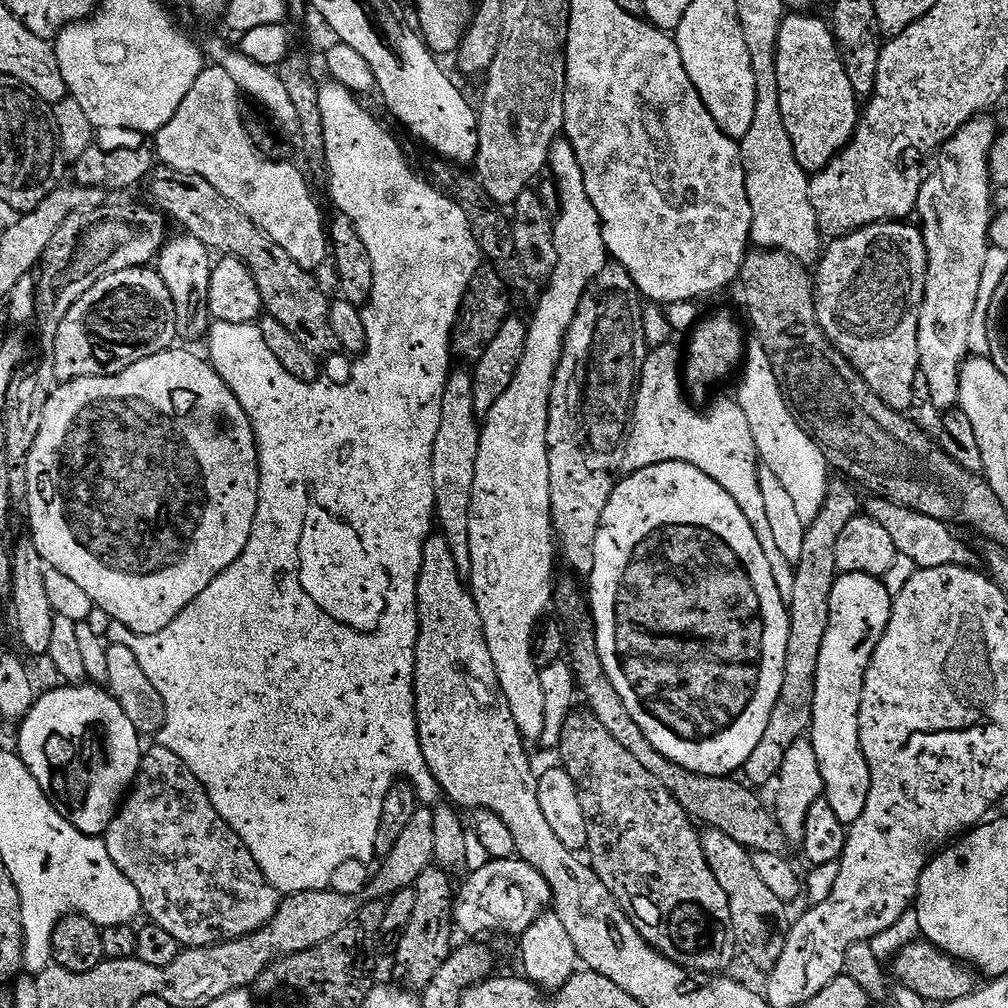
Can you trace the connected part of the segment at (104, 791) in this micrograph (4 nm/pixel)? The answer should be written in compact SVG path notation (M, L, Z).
M85 682L77 686L61 686L53 692L37 695L36 704L19 723L20 761L34 774L34 782L42 786L48 801L82 834L103 837L110 822L120 811L122 801L127 797L140 769L141 729L126 714L124 704L111 691Z

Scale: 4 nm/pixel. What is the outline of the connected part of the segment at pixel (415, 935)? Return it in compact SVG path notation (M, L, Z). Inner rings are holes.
M437 866L422 870L422 874L416 879L414 918L410 918L410 926L406 926L399 944L394 949L400 976L409 989L423 990L434 978L434 974L442 970L446 958L454 951L454 884L452 888L451 883L453 884L453 881L447 872Z

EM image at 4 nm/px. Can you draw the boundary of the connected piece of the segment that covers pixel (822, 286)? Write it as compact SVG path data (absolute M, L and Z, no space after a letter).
M886 220L883 224L860 228L848 236L837 236L829 244L832 245L823 249L815 265L817 268L814 268L818 322L828 341L858 370L873 395L879 397L892 411L909 411L912 404L912 381L920 368L918 318L921 316L926 282L922 278L908 280L907 272L913 268L916 274L923 274L928 269L923 231L912 222Z

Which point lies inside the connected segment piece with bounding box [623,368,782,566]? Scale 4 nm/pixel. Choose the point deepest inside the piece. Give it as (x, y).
(663, 428)

